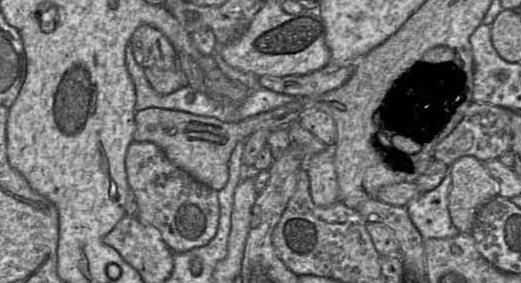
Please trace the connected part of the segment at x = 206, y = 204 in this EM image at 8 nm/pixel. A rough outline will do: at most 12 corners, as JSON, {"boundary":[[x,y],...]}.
{"boundary":[[133,141],[138,219],[173,253],[207,245],[218,191]]}

